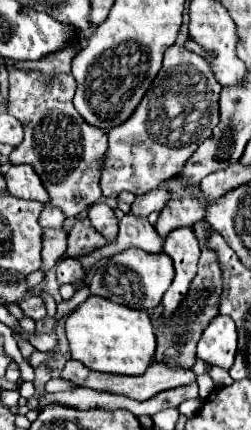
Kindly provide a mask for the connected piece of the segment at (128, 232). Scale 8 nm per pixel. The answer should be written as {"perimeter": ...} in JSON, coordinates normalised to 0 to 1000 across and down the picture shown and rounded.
{"perimeter":[[[498,498],[474,516],[474,549],[450,567],[426,567],[307,602],[323,605],[331,619],[359,630],[402,600],[450,595],[506,577],[562,577],[578,586],[649,586],[649,553],[625,544],[618,526],[594,521],[594,512],[562,512],[538,507],[530,498]]]}

